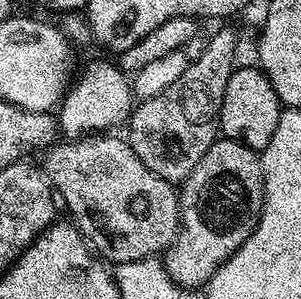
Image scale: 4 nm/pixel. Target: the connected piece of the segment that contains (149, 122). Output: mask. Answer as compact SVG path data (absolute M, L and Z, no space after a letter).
M218 29L205 42L201 53L189 62L187 69L170 87L155 97L147 97L128 118L131 147L140 155L144 167L171 183L185 181L187 175L204 159L204 151L219 140L218 116L224 99L224 87L234 74L234 52L238 37L230 29Z

